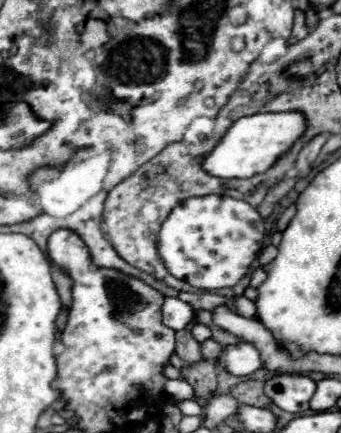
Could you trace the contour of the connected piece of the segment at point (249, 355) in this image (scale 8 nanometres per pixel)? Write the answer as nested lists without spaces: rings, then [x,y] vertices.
[[[248,342],[226,346],[226,352],[220,358],[220,362],[234,376],[250,376],[252,372],[262,368],[260,350],[256,350],[256,346],[252,346]]]

